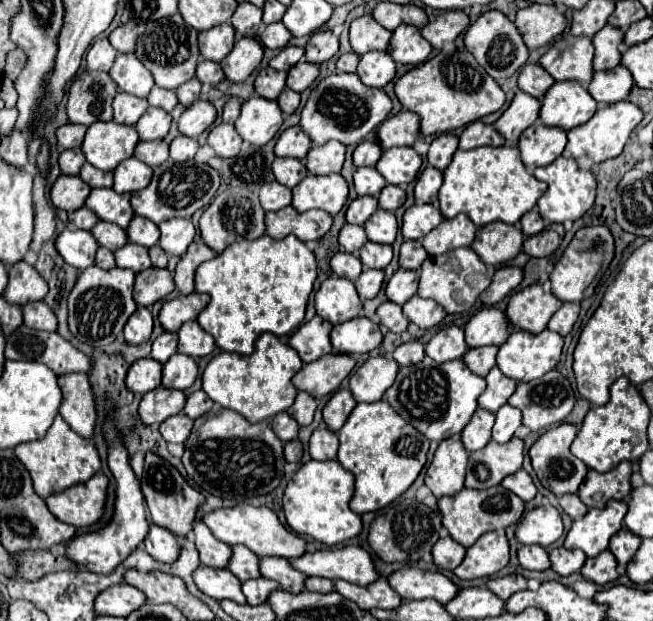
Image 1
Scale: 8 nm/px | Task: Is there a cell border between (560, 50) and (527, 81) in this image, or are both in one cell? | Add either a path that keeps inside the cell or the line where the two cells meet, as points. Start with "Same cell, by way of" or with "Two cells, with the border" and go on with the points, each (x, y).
Two cells, with the border (539, 63), (555, 81)

